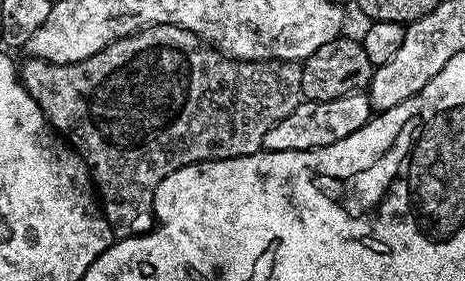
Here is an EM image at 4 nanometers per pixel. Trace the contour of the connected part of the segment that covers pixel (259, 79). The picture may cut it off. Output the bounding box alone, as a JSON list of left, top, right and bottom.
[20,23,304,239]

